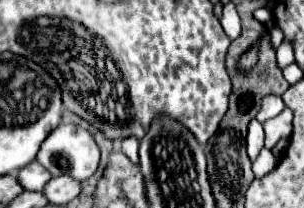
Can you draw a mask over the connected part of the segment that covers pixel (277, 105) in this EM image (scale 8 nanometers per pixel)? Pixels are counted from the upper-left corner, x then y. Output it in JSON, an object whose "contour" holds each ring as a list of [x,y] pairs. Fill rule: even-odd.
{"contour":[[[267,95],[267,97],[261,101],[261,109],[259,109],[259,113],[257,113],[257,121],[259,121],[259,123],[265,123],[267,119],[277,117],[283,109],[285,109],[285,105],[283,105],[283,99],[281,99],[279,95]]]}

